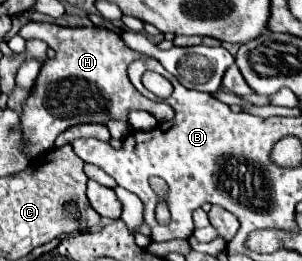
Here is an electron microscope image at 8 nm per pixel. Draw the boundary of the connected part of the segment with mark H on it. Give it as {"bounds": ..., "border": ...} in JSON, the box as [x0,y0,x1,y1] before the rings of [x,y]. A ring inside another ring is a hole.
{"bounds":[18,23,174,159],"border":[[[26,23],[18,34],[25,40],[40,39],[56,51],[54,59],[48,59],[20,113],[20,131],[24,137],[24,155],[36,159],[54,147],[54,139],[68,127],[80,123],[106,123],[110,117],[126,121],[128,111],[142,109],[154,115],[158,121],[168,121],[174,111],[166,103],[146,99],[128,79],[128,65],[140,57],[130,49],[120,35],[100,27],[58,27],[52,23]]]}

